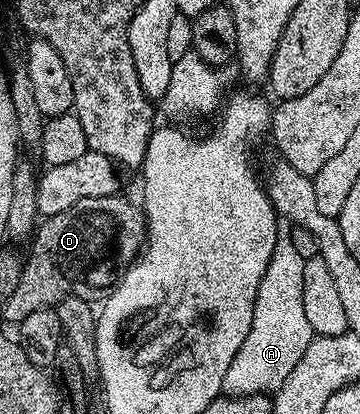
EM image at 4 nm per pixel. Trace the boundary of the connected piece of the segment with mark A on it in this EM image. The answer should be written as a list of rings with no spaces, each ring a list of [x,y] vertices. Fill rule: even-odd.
[[[286,221],[277,225],[277,245],[269,259],[269,269],[261,277],[261,289],[257,289],[253,325],[249,325],[249,337],[245,337],[241,349],[237,349],[237,357],[233,357],[233,365],[225,373],[224,396],[267,395],[278,391],[316,338],[305,317],[305,265],[293,245],[292,230],[292,224]]]

